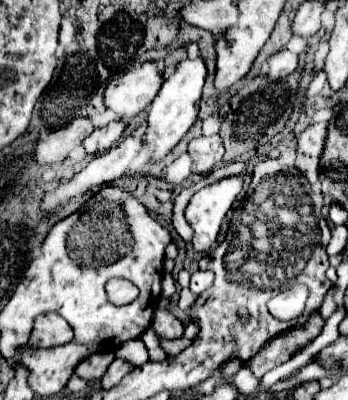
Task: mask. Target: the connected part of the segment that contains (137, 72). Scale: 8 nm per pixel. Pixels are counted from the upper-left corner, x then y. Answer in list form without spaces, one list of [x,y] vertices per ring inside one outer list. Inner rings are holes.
[[[144,62],[116,78],[112,78],[104,90],[104,106],[116,118],[134,118],[144,112],[162,86],[156,62]]]

